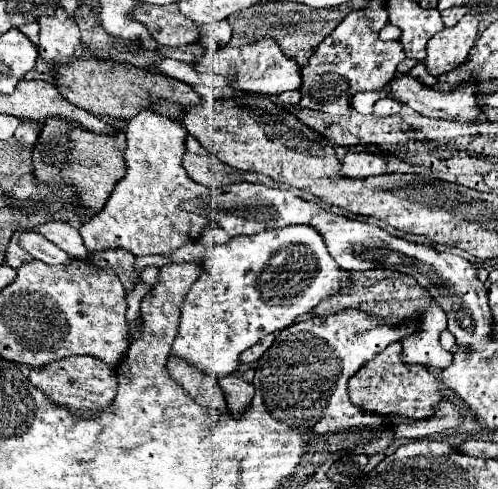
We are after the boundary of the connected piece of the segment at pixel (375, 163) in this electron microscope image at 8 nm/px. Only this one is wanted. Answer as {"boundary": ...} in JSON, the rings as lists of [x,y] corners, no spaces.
{"boundary":[[[349,151],[341,157],[341,173],[347,179],[367,179],[387,171],[385,159],[379,153]]]}

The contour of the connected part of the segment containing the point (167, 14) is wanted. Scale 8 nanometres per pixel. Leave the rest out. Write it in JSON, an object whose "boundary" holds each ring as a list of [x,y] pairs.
{"boundary":[[[139,5],[133,13],[135,19],[143,21],[153,33],[157,47],[163,45],[185,45],[197,39],[197,27],[191,19],[179,13],[179,7],[173,5]]]}

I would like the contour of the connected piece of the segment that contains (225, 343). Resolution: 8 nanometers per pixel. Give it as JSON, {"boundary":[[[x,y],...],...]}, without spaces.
{"boundary":[[[287,225],[281,229],[265,229],[255,235],[237,235],[223,245],[209,249],[203,261],[201,277],[191,285],[181,307],[181,325],[171,345],[171,355],[195,365],[195,369],[223,379],[239,371],[239,355],[255,345],[263,335],[285,329],[299,315],[309,313],[321,299],[333,295],[347,283],[347,275],[329,255],[323,235],[309,225]]]}

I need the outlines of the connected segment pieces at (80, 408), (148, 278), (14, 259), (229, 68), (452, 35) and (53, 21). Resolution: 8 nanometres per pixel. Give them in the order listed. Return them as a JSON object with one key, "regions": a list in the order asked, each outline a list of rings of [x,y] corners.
{"regions":[[[[89,355],[65,357],[61,361],[53,361],[53,363],[45,365],[45,369],[41,369],[41,371],[31,371],[29,379],[37,389],[41,389],[45,393],[45,397],[49,397],[49,401],[69,409],[73,415],[83,417],[83,419],[97,417],[103,409],[109,409],[113,405],[113,399],[117,393],[115,371],[109,365],[105,365],[103,361],[89,357]]],[[[145,267],[141,271],[141,281],[145,285],[149,285],[149,291],[153,291],[155,285],[157,285],[157,281],[159,281],[159,267]]],[[[17,229],[17,231],[13,233],[13,237],[11,237],[11,241],[9,241],[9,247],[7,247],[7,255],[5,255],[5,263],[11,265],[13,269],[19,269],[19,265],[23,265],[25,261],[31,261],[31,259],[33,259],[33,257],[31,257],[25,249],[21,249],[21,245],[19,245],[21,233],[23,233],[23,229]]],[[[259,39],[243,47],[223,45],[219,49],[207,49],[199,61],[195,61],[195,71],[199,73],[215,73],[223,75],[229,81],[229,87],[263,93],[263,95],[279,95],[283,91],[301,87],[301,69],[293,59],[287,59],[281,53],[281,47],[273,39]]],[[[465,15],[455,27],[439,31],[427,43],[425,65],[431,75],[443,75],[465,63],[469,51],[477,41],[477,19],[475,15]]],[[[61,9],[53,17],[39,17],[37,21],[41,27],[39,57],[45,61],[69,63],[81,45],[77,23]]]]}

